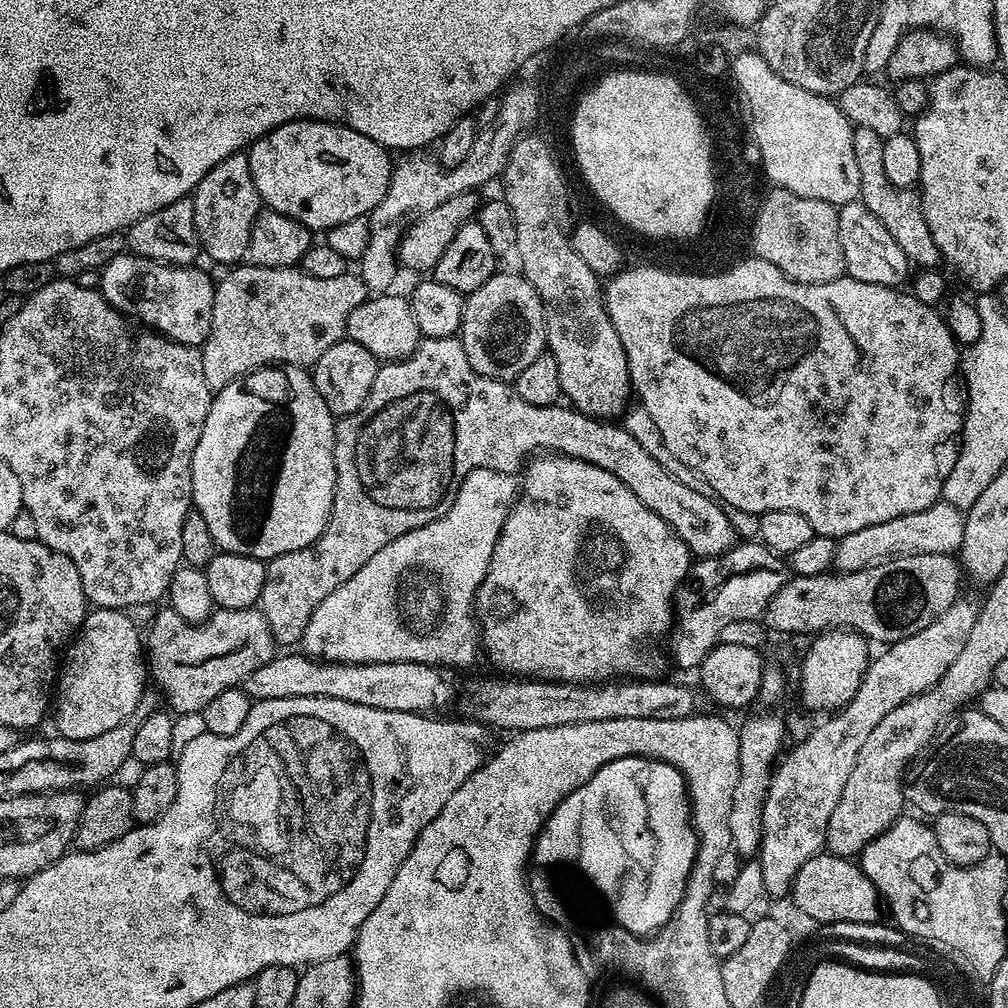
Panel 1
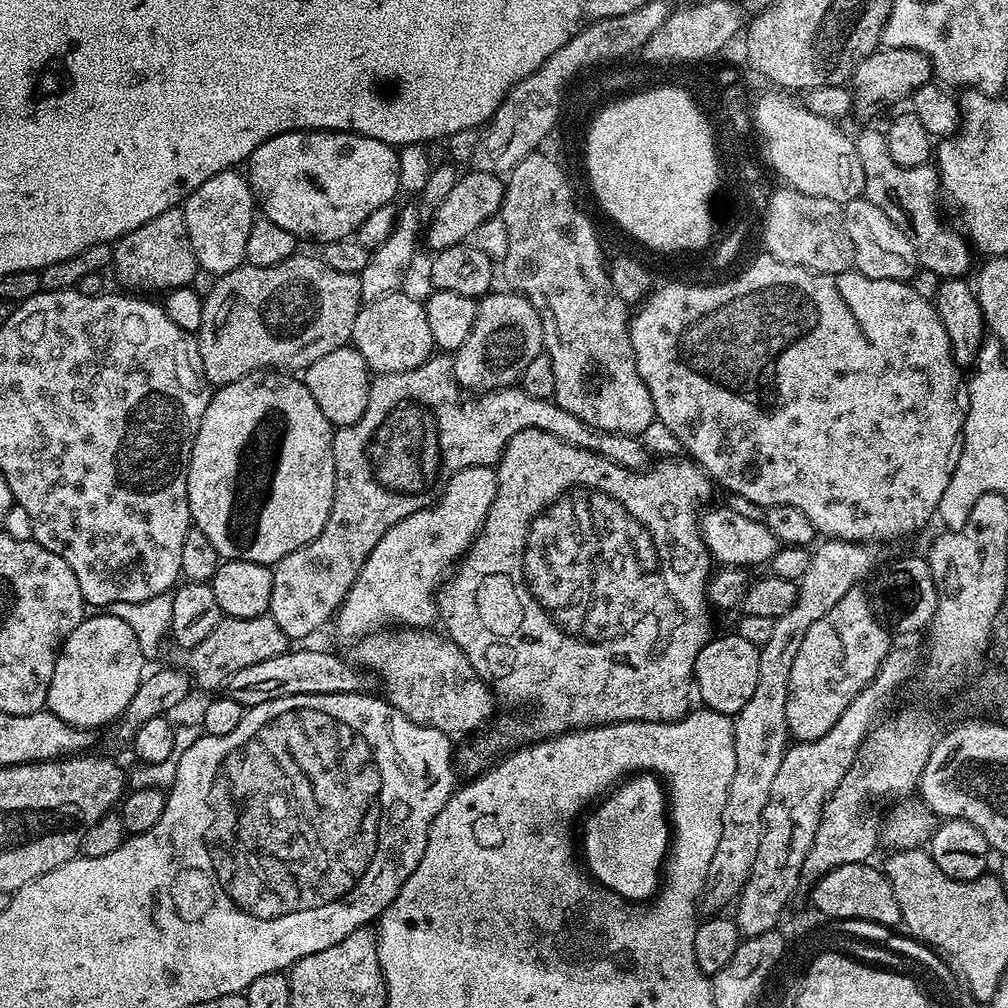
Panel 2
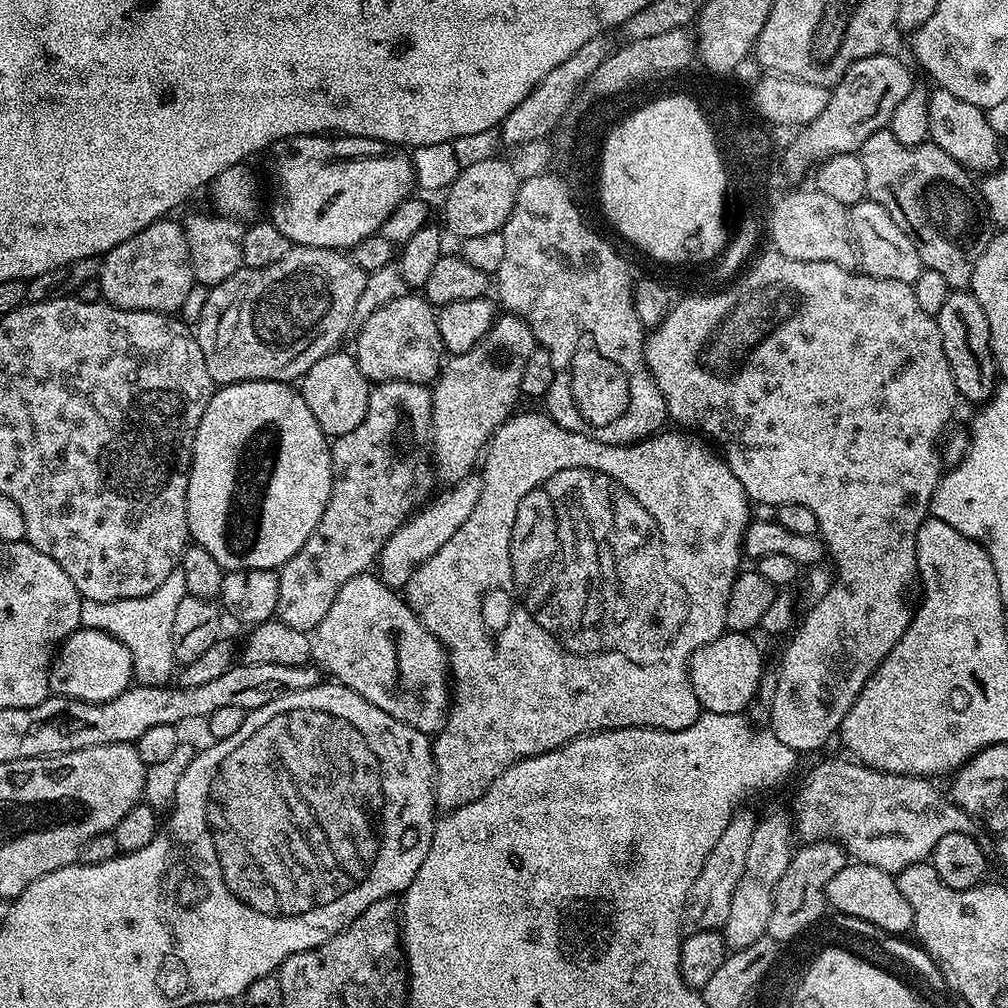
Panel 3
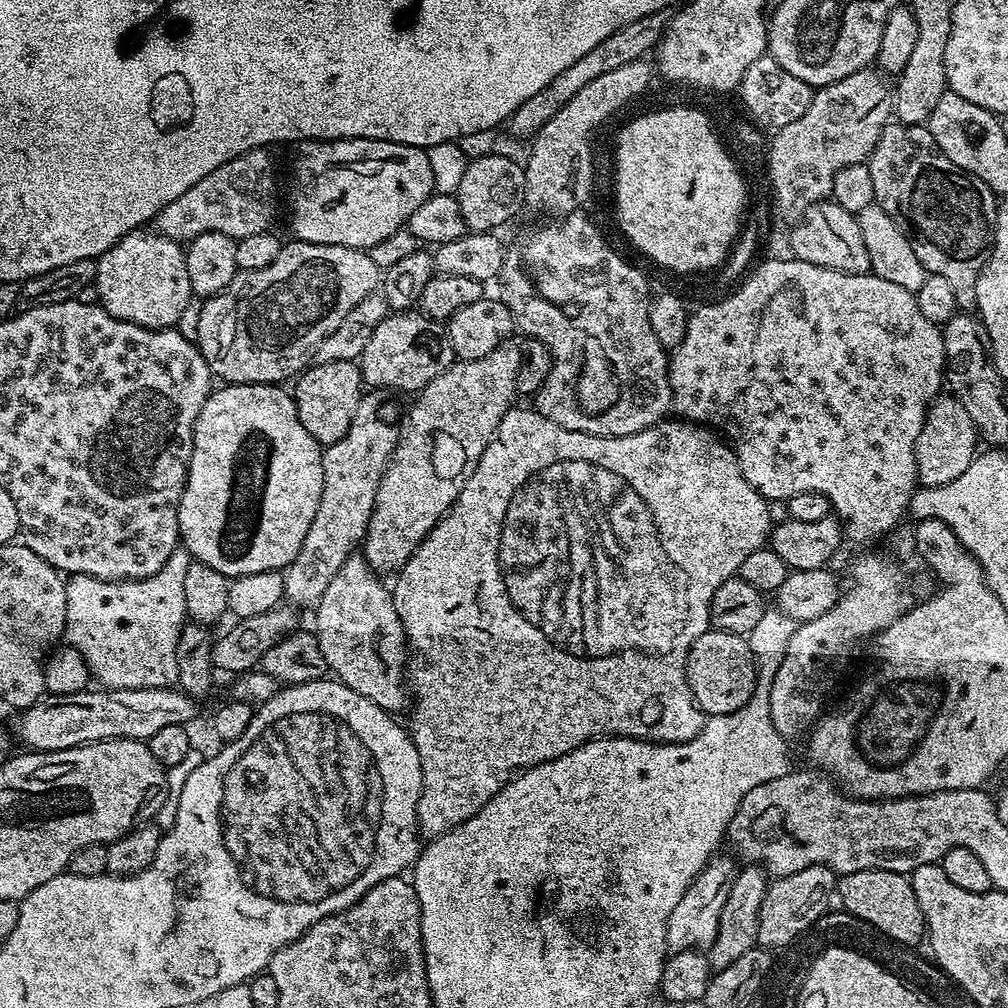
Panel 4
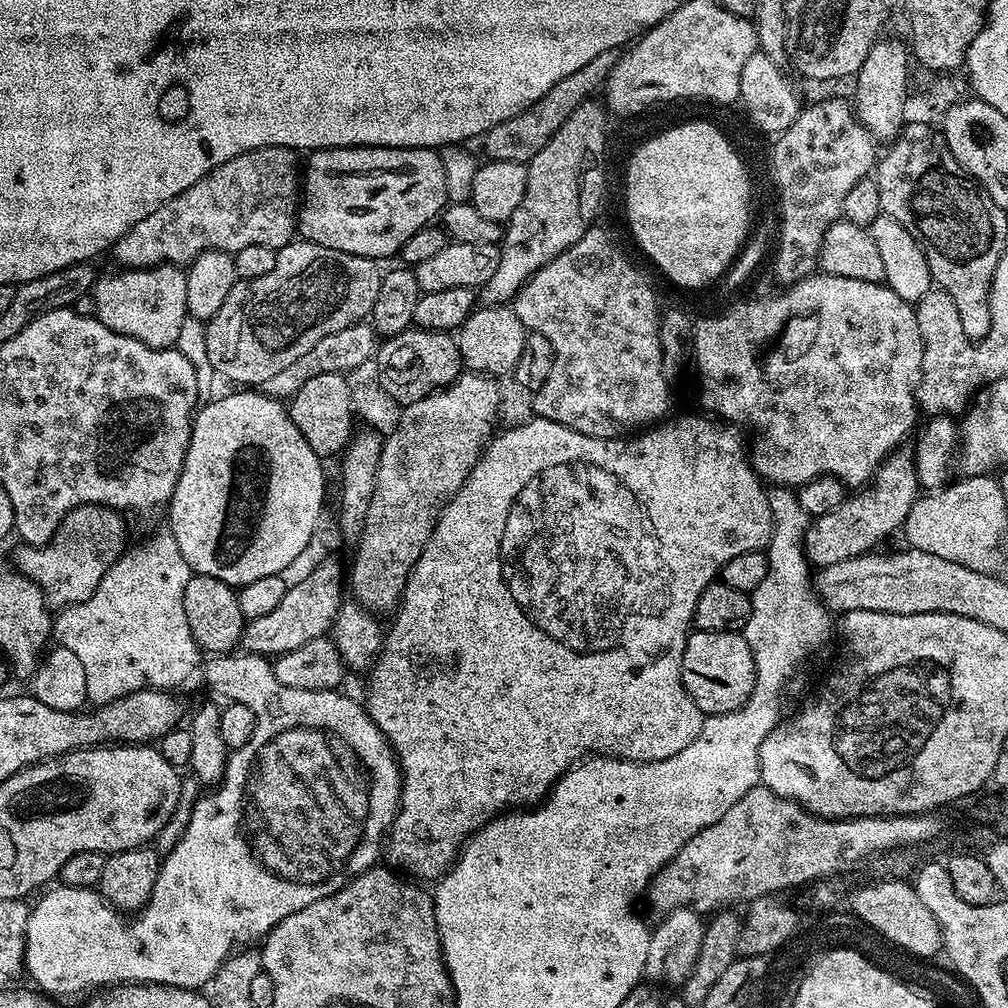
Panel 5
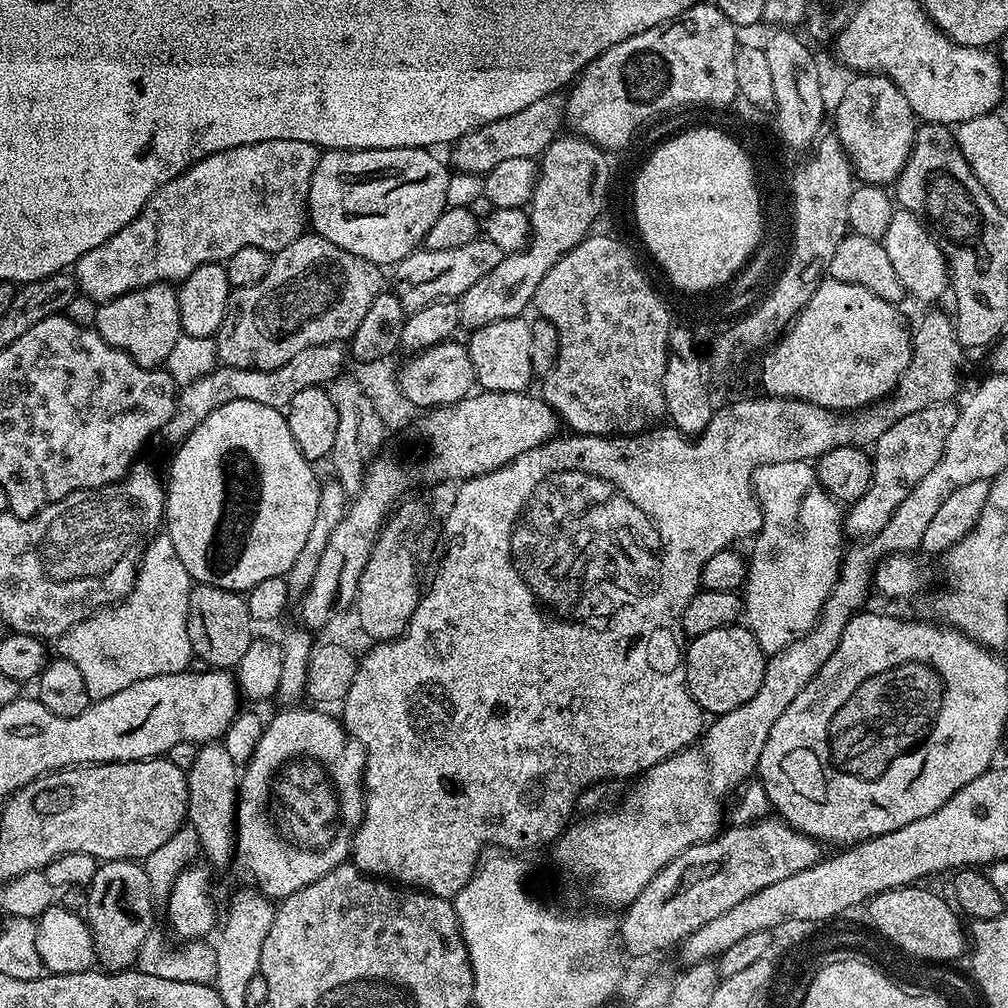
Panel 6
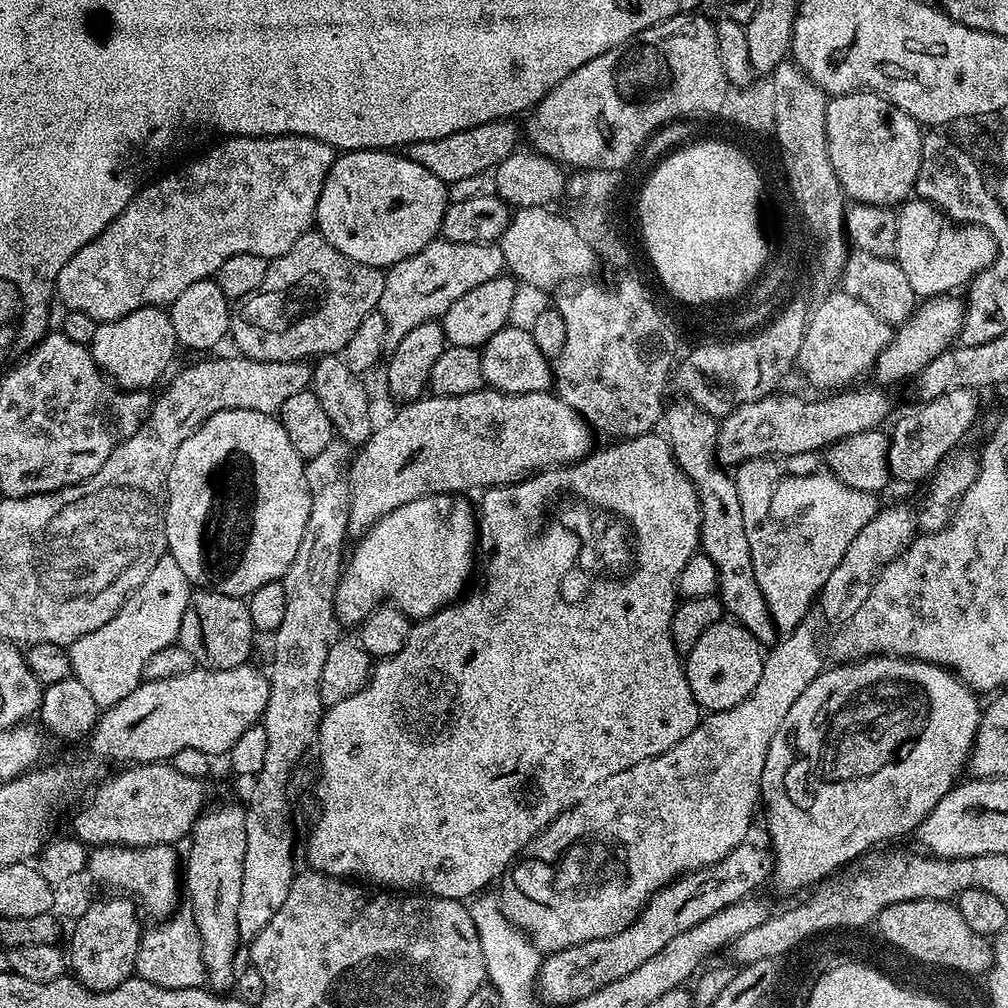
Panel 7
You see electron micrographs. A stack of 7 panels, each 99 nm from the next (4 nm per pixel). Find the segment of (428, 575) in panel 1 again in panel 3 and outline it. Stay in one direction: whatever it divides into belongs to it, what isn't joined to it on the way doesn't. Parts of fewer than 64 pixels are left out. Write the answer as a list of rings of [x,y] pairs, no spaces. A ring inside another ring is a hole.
[[[469,474],[465,480],[457,480],[445,488],[448,489],[433,504],[425,503],[424,509],[421,507],[419,511],[409,516],[385,542],[384,549],[378,557],[378,575],[391,588],[403,589],[414,574],[416,565],[430,558],[438,550],[442,550],[443,544],[454,535],[454,530],[458,530],[458,526],[462,526],[462,522],[470,518],[470,510],[474,510],[480,497],[480,477]]]

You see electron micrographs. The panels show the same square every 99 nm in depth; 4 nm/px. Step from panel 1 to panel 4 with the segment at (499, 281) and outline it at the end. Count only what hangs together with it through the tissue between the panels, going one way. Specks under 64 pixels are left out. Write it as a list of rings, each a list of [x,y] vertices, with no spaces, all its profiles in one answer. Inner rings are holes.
[[[499,344],[486,358],[456,360],[421,388],[400,428],[400,440],[384,467],[376,505],[362,541],[366,562],[374,570],[404,567],[434,525],[462,494],[482,450],[494,438],[502,418],[518,400],[516,379],[520,344]]]

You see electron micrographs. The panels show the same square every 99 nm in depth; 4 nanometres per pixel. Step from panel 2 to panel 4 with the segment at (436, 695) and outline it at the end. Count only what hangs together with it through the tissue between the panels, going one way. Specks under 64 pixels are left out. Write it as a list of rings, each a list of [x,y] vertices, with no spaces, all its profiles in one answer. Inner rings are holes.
[[[363,551],[351,552],[338,574],[330,578],[326,594],[314,606],[314,631],[318,646],[322,646],[322,658],[328,663],[328,672],[335,679],[362,694],[362,698],[370,698],[383,712],[400,714],[410,704],[406,683],[408,646],[389,585],[376,576],[379,575],[368,565]]]

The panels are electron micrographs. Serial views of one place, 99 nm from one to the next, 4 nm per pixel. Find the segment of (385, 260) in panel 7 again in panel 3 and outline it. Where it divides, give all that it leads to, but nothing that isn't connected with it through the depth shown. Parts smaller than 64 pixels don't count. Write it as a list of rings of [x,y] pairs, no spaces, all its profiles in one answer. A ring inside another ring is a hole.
[[[317,134],[314,136],[290,136],[286,140],[277,140],[270,149],[272,155],[272,213],[270,219],[293,245],[301,248],[334,248],[337,250],[351,250],[355,244],[362,242],[362,238],[374,236],[390,218],[390,214],[402,201],[413,195],[412,188],[417,183],[413,168],[413,157],[403,147],[395,144],[386,144],[382,140],[369,140],[367,136],[346,136],[343,134],[328,135]]]

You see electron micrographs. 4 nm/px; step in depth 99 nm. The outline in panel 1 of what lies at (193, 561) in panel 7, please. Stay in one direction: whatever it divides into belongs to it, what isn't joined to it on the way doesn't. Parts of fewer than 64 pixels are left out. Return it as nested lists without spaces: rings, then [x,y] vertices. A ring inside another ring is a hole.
[[[294,364],[265,366],[248,372],[239,380],[230,382],[225,388],[219,389],[212,397],[212,405],[206,414],[206,422],[202,426],[202,434],[198,438],[198,446],[194,446],[192,459],[192,503],[195,511],[206,518],[206,526],[210,526],[210,534],[214,534],[217,549],[222,552],[233,552],[250,558],[258,558],[265,562],[273,560],[294,550],[302,550],[315,544],[322,534],[326,522],[330,518],[332,499],[336,489],[336,463],[334,462],[334,446],[336,445],[336,421],[330,406],[322,402],[322,394],[312,381],[311,371],[307,367]]]

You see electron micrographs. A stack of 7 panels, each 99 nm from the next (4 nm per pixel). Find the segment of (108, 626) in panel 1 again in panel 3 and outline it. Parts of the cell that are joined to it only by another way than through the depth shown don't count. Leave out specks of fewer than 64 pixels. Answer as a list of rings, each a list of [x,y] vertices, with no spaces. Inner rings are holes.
[[[81,627],[72,633],[53,655],[52,667],[48,670],[48,687],[55,695],[71,700],[84,700],[88,704],[101,704],[122,694],[133,683],[132,656],[116,641],[115,636],[99,632],[93,628]]]

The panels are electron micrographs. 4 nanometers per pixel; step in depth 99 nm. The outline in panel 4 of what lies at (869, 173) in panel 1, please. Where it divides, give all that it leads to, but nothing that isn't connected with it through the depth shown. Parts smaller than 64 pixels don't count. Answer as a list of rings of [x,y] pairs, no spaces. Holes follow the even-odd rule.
[[[890,122],[882,130],[872,155],[866,161],[870,170],[870,182],[874,190],[874,201],[897,224],[907,236],[918,262],[922,262],[925,273],[946,278],[953,301],[961,309],[968,310],[976,300],[976,283],[981,283],[985,264],[994,239],[994,221],[998,207],[998,196],[982,178],[974,178],[963,172],[938,146],[928,127],[922,124]]]

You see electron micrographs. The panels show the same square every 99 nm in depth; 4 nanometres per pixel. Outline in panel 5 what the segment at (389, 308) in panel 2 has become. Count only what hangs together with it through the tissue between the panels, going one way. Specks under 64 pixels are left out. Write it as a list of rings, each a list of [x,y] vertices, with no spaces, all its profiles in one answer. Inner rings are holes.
[[[411,327],[397,336],[387,337],[374,356],[380,384],[390,398],[407,406],[432,392],[453,384],[462,371],[460,346],[455,335],[434,328]]]

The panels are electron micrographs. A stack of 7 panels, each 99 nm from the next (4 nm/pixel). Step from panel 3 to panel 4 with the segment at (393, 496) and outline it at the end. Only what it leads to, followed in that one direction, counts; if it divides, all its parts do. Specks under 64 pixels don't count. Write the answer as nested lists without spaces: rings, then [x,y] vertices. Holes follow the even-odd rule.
[[[368,394],[361,395],[360,409],[348,433],[323,449],[322,498],[298,554],[283,569],[284,600],[289,605],[300,610],[315,606],[322,594],[326,594],[326,586],[330,586],[330,578],[338,574],[342,562],[361,547],[376,505],[384,467],[399,440],[400,428],[380,413],[379,402],[371,400]]]

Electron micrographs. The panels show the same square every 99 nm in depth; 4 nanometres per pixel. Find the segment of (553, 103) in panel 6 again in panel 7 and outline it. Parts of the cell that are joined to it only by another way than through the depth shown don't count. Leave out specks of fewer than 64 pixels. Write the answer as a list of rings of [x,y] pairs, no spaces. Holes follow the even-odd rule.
[[[512,118],[491,120],[466,130],[458,130],[454,134],[446,134],[442,138],[430,138],[422,142],[407,145],[406,155],[418,166],[426,166],[434,178],[441,180],[446,186],[459,182],[464,178],[474,178],[491,173],[502,161],[517,151],[522,132],[516,129],[517,121]]]

